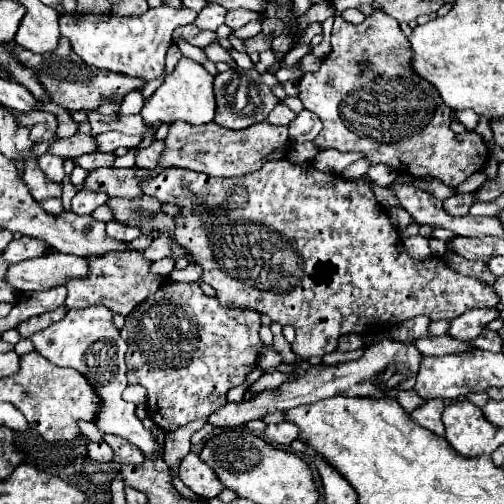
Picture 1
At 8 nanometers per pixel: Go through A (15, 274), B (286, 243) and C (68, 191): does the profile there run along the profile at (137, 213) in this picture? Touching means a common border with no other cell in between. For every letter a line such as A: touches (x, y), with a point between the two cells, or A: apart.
A: apart
B: touches (153, 197)
C: apart

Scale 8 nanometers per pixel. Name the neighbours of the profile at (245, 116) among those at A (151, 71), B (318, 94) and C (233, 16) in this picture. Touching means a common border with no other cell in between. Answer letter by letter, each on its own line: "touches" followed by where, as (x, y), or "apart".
A: apart
B: apart
C: apart

